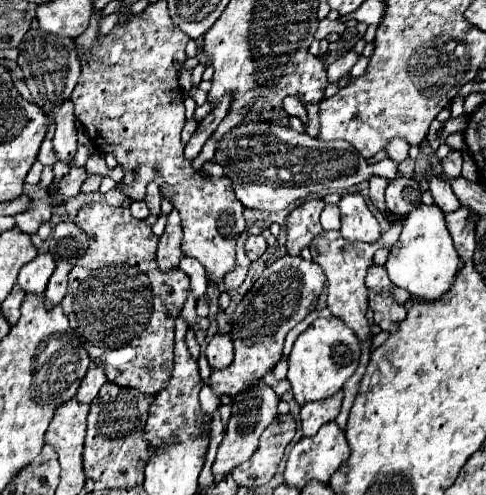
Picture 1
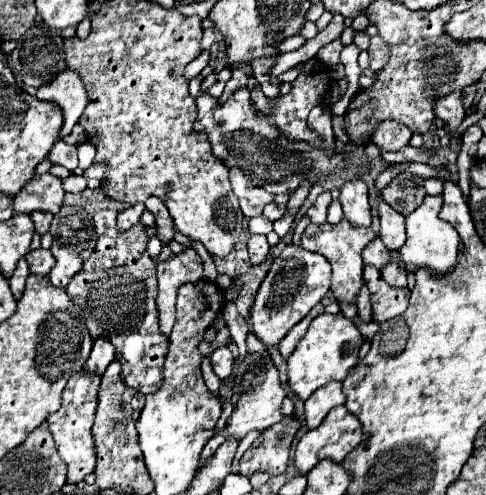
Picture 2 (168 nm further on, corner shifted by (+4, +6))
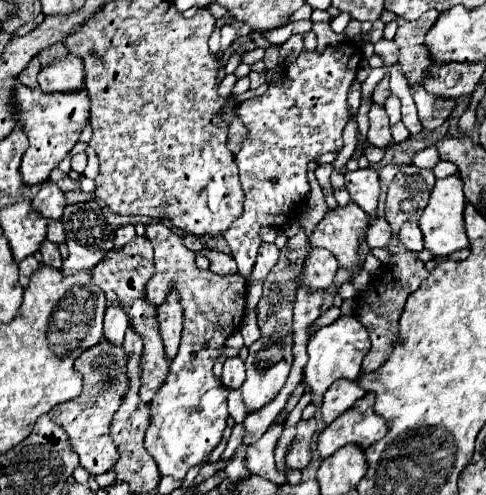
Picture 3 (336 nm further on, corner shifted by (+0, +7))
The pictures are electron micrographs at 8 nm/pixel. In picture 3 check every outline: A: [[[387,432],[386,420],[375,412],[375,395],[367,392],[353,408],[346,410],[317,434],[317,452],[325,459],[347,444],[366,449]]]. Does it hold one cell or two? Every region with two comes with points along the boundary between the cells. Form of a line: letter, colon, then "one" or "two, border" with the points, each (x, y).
A: one

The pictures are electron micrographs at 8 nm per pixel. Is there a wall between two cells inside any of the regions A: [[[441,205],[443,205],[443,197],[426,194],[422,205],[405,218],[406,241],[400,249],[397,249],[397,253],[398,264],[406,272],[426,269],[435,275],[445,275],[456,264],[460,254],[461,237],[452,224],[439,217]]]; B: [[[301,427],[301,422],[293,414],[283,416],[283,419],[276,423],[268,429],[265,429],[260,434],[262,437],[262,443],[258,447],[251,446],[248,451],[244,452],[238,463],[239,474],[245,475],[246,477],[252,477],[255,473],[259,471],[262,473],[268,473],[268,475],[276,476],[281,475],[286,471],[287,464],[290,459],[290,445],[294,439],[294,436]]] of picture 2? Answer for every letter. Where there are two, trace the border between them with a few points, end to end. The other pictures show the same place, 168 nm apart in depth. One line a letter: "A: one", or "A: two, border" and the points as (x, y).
A: one
B: one

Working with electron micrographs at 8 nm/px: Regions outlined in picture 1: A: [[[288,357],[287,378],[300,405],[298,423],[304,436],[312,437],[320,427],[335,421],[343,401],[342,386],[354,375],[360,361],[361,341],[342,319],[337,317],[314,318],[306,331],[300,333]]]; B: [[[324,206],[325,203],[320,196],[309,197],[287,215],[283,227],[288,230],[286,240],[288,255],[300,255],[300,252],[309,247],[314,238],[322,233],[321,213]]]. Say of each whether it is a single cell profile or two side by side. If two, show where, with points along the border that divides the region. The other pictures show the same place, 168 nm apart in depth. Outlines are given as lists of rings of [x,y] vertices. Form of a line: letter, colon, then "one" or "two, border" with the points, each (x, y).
A: two, border (340, 390), (325, 398), (306, 402), (301, 406)
B: one

